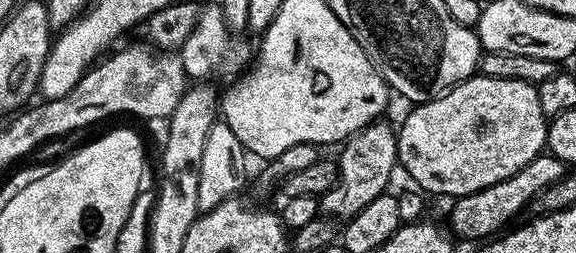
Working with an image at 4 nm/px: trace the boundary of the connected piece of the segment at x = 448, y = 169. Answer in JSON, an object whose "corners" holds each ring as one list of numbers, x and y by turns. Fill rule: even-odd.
{"corners":[[474,76,468,78,466,82,461,82,458,86,452,86,444,94,440,94,439,97,431,98,414,105,417,107,402,120,401,126,399,125,399,129,397,130,397,160,400,169,402,171,405,169,413,177,414,183,412,182,412,185,420,188,426,195,450,194,450,199,456,200,463,197,464,194,479,192,499,180,507,180,507,176,519,172,519,168,523,168,531,159,536,158,538,154,542,153,545,131,547,129,547,113,545,114,544,108,541,107,541,98,537,95,536,88,531,83,524,82,521,78,481,77]]}

